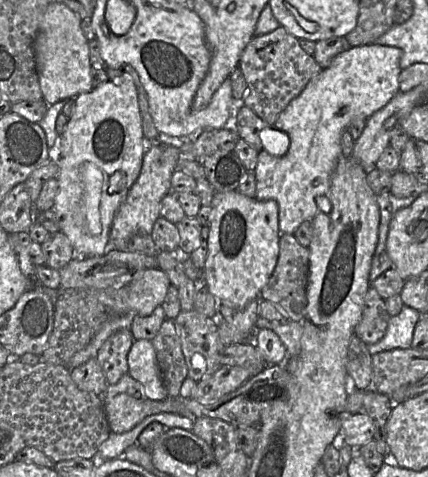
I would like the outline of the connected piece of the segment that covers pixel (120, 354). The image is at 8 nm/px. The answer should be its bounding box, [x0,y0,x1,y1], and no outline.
[96,329,134,385]

